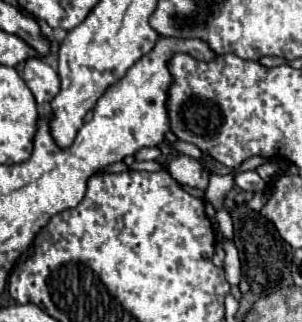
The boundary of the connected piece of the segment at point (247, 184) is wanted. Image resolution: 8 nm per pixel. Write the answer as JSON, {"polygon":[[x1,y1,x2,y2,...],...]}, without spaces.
{"polygon":[[246,171,236,175,236,185,244,191,262,191,266,187,266,183,260,179,260,175,256,171]]}

